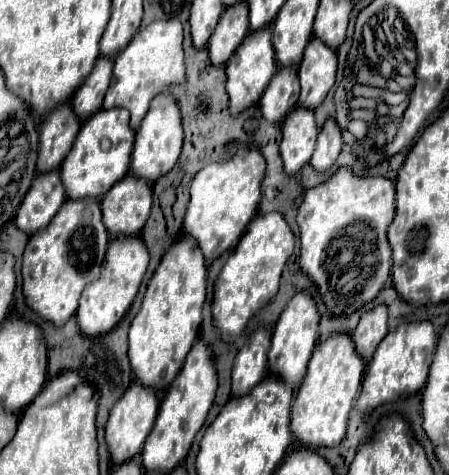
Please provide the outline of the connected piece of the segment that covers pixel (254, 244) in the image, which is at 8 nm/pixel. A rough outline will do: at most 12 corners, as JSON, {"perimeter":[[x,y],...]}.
{"perimeter":[[259,214],[215,284],[225,340],[277,292],[293,254],[283,214]]}

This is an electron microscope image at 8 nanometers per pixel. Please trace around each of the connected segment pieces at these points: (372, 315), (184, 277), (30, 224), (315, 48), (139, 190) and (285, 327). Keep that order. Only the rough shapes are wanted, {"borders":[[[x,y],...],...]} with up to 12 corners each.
{"borders":[[[387,306],[361,316],[351,334],[357,352],[371,360],[387,334]],[[181,236],[129,328],[137,380],[159,392],[201,326],[207,266]],[[59,172],[39,174],[15,222],[27,234],[43,230],[65,202]],[[313,38],[299,64],[299,104],[319,106],[337,74],[335,50]],[[127,174],[103,198],[111,236],[139,234],[153,186]],[[307,290],[281,312],[269,370],[299,384],[317,344],[319,312]]]}

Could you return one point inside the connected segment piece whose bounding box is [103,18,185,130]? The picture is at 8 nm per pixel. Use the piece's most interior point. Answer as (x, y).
(153, 59)

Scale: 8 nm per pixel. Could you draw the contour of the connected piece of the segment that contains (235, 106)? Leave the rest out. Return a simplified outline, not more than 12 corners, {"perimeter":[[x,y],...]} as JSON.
{"perimeter":[[271,28],[249,32],[225,68],[231,110],[261,98],[275,70]]}

